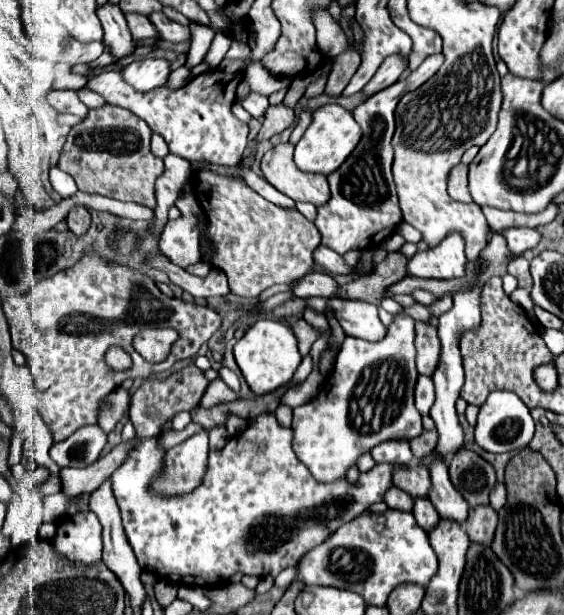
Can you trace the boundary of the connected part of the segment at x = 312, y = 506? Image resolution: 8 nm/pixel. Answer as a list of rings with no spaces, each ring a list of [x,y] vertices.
[[[274,413],[252,417],[242,435],[230,437],[222,449],[210,449],[202,483],[194,491],[182,495],[156,495],[152,491],[152,483],[164,469],[166,455],[158,445],[158,437],[136,439],[132,423],[126,423],[121,437],[122,441],[136,445],[126,461],[114,471],[114,495],[120,507],[124,533],[142,571],[160,575],[176,585],[206,587],[226,583],[238,571],[254,577],[276,577],[282,569],[296,565],[300,555],[310,551],[314,543],[322,543],[342,523],[358,517],[372,503],[382,501],[386,489],[392,487],[390,465],[374,465],[370,471],[360,473],[356,483],[350,483],[346,477],[332,483],[316,481],[292,449],[292,427],[280,425]]]

